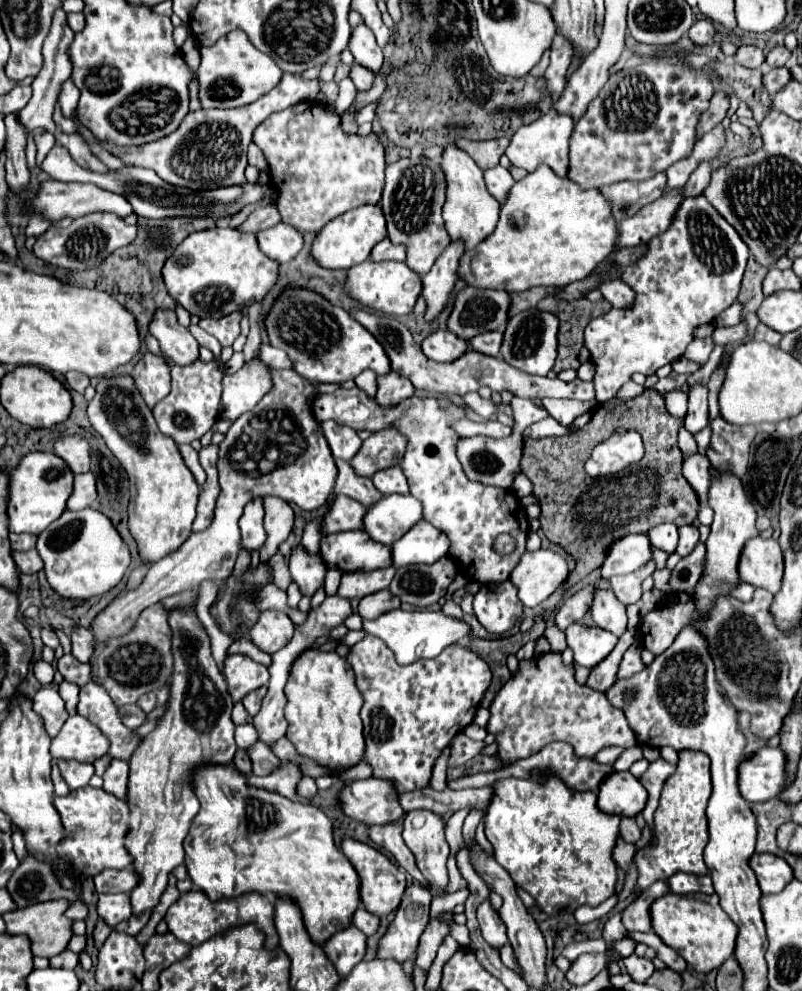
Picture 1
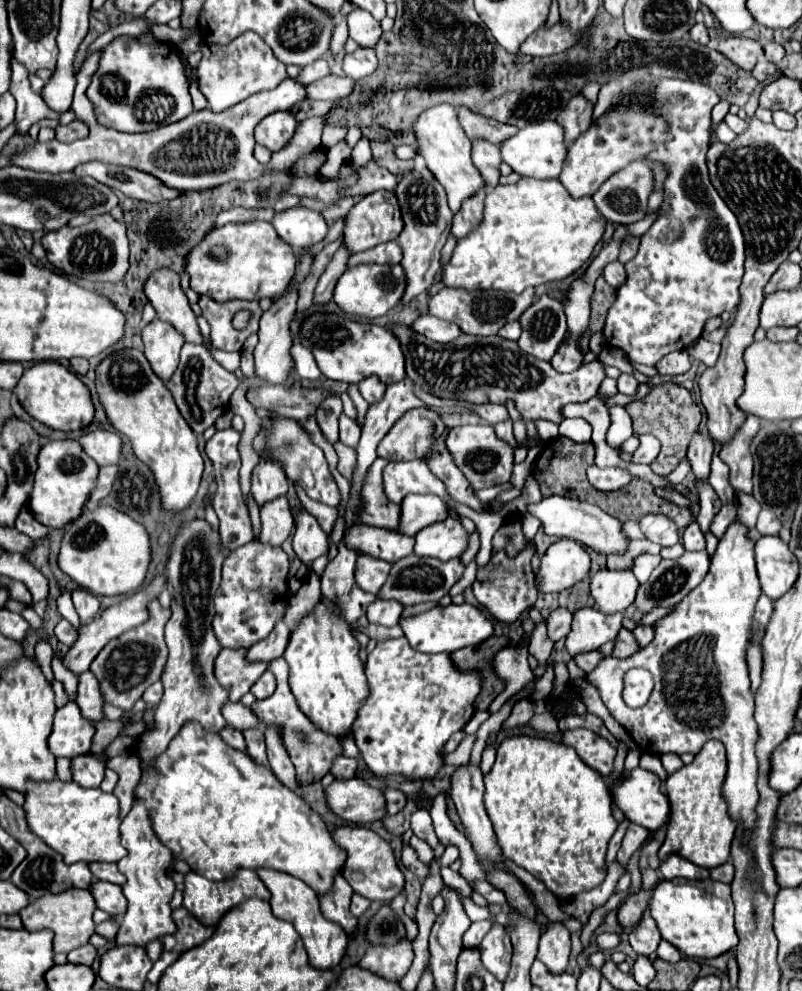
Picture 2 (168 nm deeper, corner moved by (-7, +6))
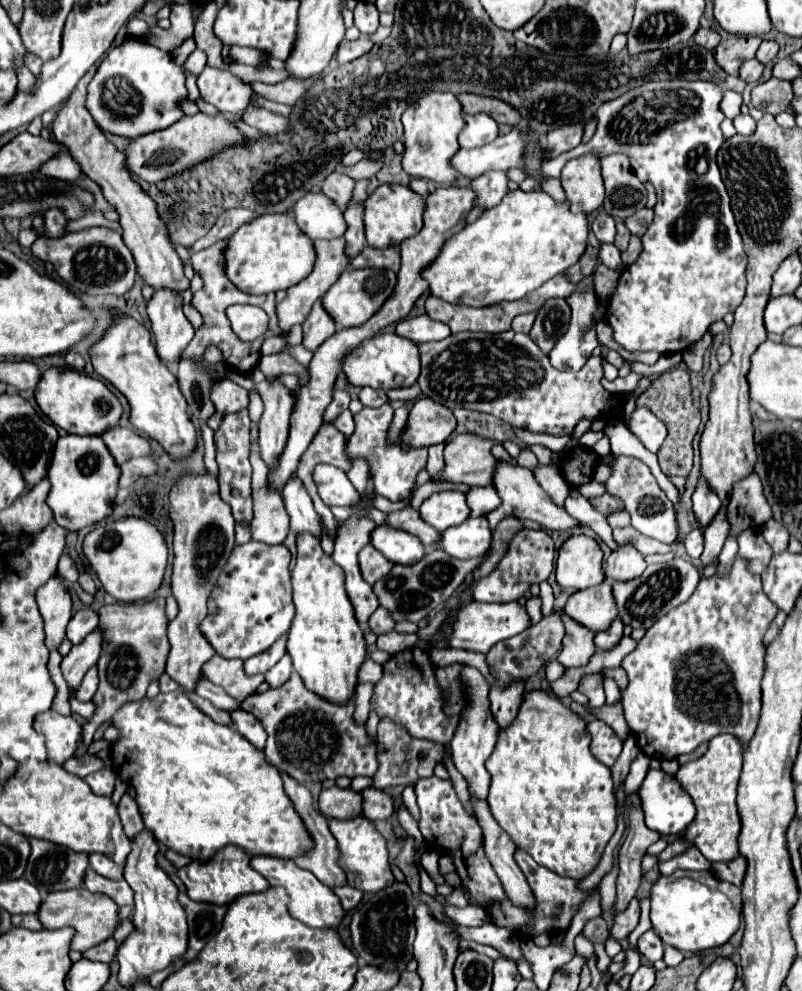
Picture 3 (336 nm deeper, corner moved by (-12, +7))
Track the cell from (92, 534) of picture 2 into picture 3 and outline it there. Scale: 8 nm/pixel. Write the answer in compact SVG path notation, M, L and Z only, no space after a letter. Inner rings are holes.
M125 516L113 522L101 522L93 528L83 540L83 554L89 560L91 568L97 572L105 592L109 592L119 602L135 602L149 598L163 580L167 564L167 544L163 534L151 522Z

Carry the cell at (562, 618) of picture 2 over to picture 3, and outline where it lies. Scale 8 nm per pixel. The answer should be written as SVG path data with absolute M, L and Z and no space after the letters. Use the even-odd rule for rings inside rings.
M553 612L549 616L545 616L539 624L529 626L525 632L503 640L501 644L495 644L489 654L487 654L487 664L491 666L493 674L497 676L497 682L501 688L505 688L511 680L521 680L521 678L529 678L531 674L535 674L545 662L555 660L555 656L561 650L561 642L565 636L565 624L561 620L559 612Z

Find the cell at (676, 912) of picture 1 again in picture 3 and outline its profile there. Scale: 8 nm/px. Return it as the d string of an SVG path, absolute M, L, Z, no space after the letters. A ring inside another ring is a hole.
M677 870L671 876L659 876L651 890L651 920L657 936L681 952L703 952L723 946L741 924L741 890L717 880L711 872Z

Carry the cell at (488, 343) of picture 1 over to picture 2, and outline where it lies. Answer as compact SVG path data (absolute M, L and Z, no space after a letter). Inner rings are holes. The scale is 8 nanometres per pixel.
M510 321L510 323L506 323L502 329L500 329L500 337L504 337L504 339L510 339L510 341L518 341L518 337L520 337L520 323L518 321Z

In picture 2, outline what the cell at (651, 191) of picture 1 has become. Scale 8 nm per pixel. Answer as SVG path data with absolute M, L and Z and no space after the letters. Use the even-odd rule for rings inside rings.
M632 161L624 169L616 171L610 179L606 179L600 189L594 193L594 203L598 211L612 223L634 223L644 219L646 215L646 203L648 195L652 193L652 171L650 165L644 165L644 161Z

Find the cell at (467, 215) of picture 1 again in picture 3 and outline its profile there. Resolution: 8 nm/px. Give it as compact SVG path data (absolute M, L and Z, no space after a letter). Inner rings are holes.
M431 92L417 100L403 112L405 126L405 154L403 154L403 170L417 178L429 178L439 184L457 182L457 170L449 164L457 150L457 136L461 128L465 128L465 114L461 110L459 100L451 92Z

